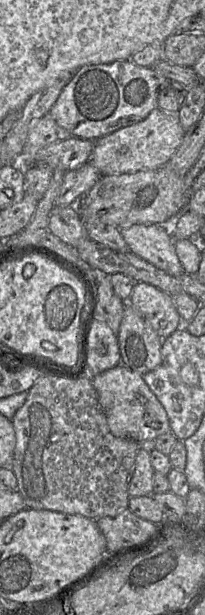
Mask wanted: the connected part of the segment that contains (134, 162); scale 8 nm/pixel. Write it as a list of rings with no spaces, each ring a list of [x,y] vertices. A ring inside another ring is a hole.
[[[152,110],[144,119],[119,128],[95,140],[88,163],[102,176],[153,170],[164,166],[176,152],[185,136],[177,112]]]

